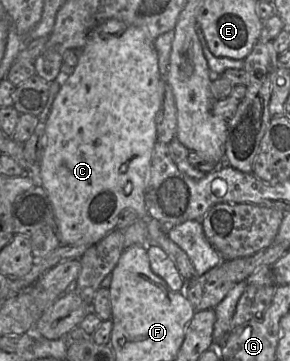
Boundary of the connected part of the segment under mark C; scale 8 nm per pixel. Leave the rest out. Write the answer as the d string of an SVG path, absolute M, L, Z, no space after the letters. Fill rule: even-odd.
M109 19L95 27L81 49L73 73L60 86L43 124L40 184L51 201L60 243L91 247L116 229L118 218L125 209L132 209L147 225L149 245L160 247L174 262L181 277L189 281L198 277L189 257L169 238L168 231L148 213L145 205L165 81L159 72L154 41L141 28L117 19Z

